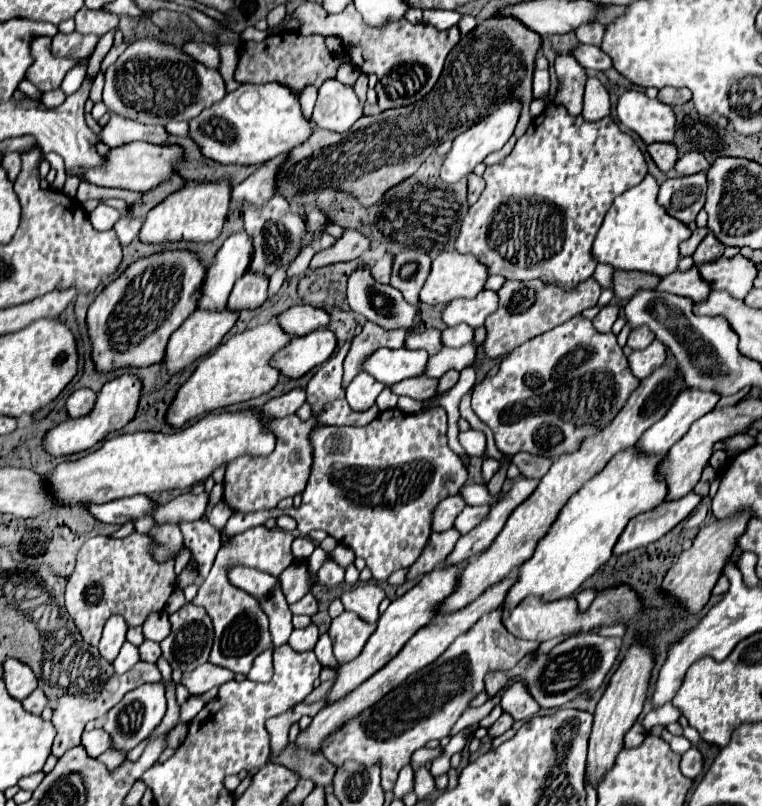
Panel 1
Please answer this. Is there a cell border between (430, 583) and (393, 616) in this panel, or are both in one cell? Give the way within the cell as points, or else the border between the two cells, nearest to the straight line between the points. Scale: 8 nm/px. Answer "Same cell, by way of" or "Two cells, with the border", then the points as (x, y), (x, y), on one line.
Same cell, by way of (411, 604)

